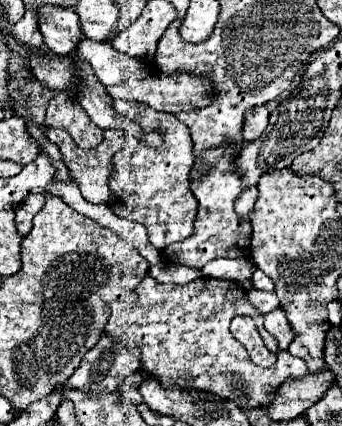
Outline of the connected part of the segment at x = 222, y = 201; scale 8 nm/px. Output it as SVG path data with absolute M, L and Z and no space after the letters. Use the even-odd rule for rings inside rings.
M218 145L202 153L202 163L192 167L190 173L190 191L198 199L198 215L194 223L194 233L190 239L170 245L164 249L164 257L170 263L202 269L208 261L216 257L242 257L250 251L250 223L238 219L234 213L234 201L244 191L242 173L236 169L236 157L240 149L228 151L224 145ZM206 171L206 173L202 173Z

